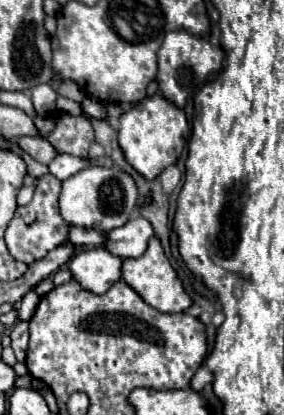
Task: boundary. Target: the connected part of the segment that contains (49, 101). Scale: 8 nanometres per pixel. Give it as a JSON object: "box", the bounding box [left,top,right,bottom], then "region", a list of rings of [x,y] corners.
{"box":[31,84,57,114],"region":[[[39,84],[37,88],[31,90],[31,100],[33,100],[37,114],[49,114],[55,110],[57,92],[53,90],[51,84]]]}

